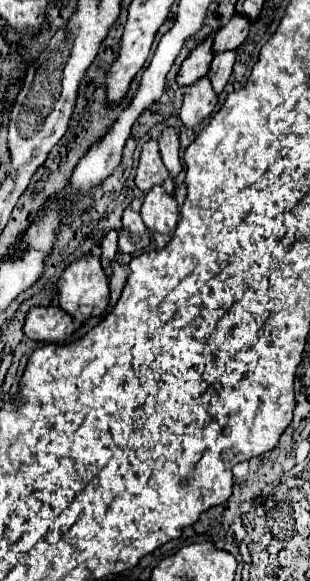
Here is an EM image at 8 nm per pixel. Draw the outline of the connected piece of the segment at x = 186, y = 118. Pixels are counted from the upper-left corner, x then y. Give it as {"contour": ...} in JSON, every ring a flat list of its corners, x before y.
{"contour":[[202,77,194,85,184,89,184,103,180,109,180,119,186,127,198,127,204,119,210,117,218,103,216,93,212,91,210,79]]}

